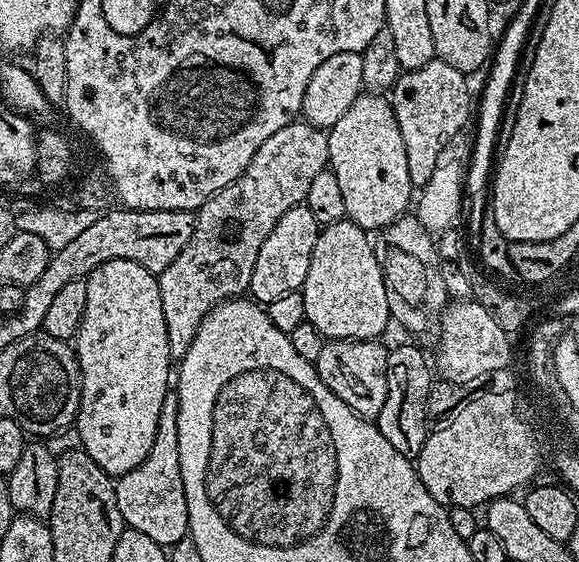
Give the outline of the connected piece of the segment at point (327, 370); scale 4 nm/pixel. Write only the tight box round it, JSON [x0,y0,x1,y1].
[314,338,389,420]

